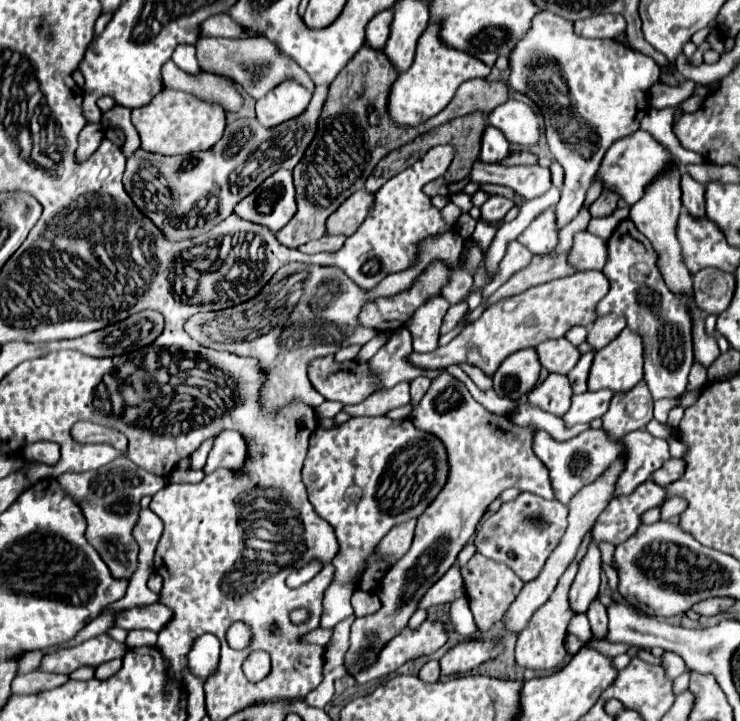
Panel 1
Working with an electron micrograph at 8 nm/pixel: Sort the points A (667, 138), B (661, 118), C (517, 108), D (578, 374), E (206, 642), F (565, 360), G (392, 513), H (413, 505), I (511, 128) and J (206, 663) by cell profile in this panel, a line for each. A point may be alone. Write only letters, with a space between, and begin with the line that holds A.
A B
C I
D
E J
F
G H

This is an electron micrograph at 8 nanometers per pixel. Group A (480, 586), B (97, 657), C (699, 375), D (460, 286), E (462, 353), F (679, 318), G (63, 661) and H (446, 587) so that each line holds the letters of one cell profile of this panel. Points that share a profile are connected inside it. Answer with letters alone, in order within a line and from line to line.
A
B G
C
D
E
F
H

